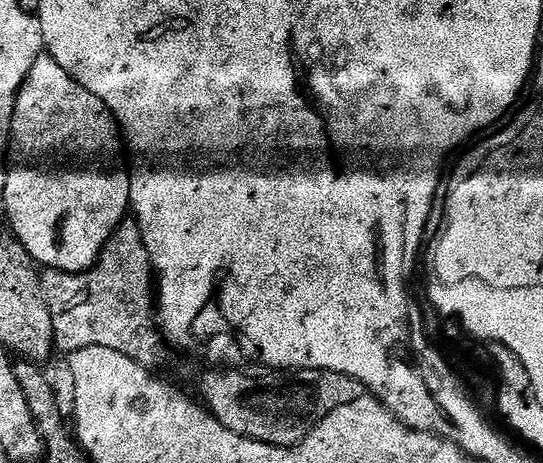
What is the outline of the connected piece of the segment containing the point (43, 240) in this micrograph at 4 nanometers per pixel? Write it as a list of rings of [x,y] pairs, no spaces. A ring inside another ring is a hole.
[[[47,54],[40,55],[34,62],[30,74],[24,79],[24,84],[16,95],[16,104],[10,116],[12,116],[12,169],[9,170],[8,181],[4,184],[4,206],[8,210],[8,218],[12,222],[11,235],[19,240],[37,265],[45,264],[43,266],[45,269],[70,273],[87,272],[89,268],[95,266],[100,255],[104,253],[108,239],[116,233],[116,229],[121,224],[125,223],[132,202],[130,198],[132,181],[127,171],[123,172],[120,168],[96,168],[96,164],[106,163],[116,152],[116,140],[118,144],[116,119],[112,117],[112,111],[100,99],[94,94],[90,94],[90,90],[83,88],[69,72],[62,70],[62,66],[58,66],[58,62]]]

